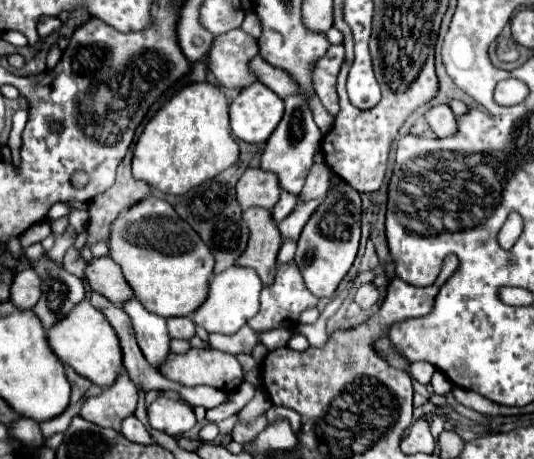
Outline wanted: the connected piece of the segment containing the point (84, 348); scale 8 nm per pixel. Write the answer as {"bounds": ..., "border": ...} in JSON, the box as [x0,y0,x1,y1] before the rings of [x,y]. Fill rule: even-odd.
{"bounds":[46,292,124,388],"border":[[[86,292],[86,298],[78,306],[74,306],[66,314],[66,318],[58,320],[46,332],[46,340],[62,364],[72,366],[80,376],[86,376],[96,386],[106,388],[116,380],[118,374],[124,372],[118,338],[116,338],[112,326],[108,324],[106,316],[102,316],[102,312],[98,312],[90,304],[90,292]]]}

